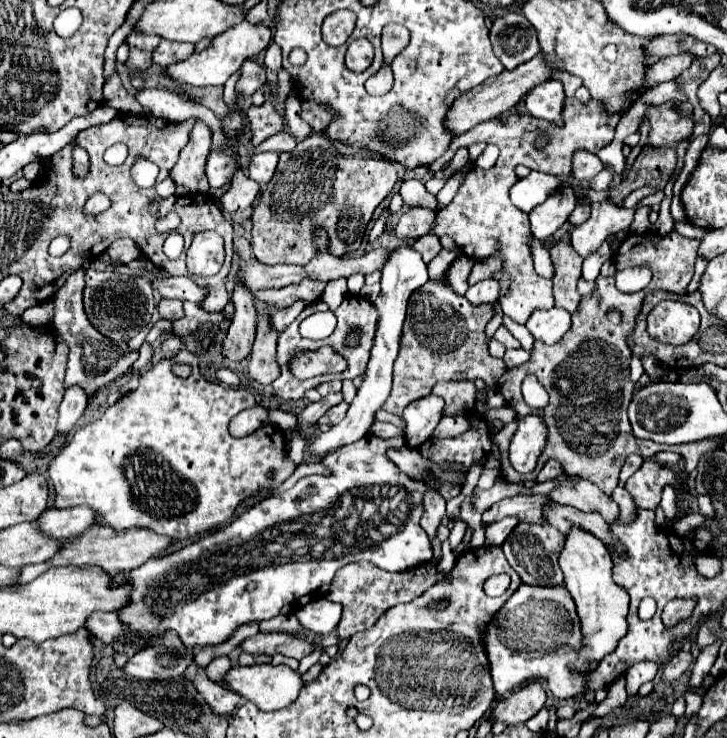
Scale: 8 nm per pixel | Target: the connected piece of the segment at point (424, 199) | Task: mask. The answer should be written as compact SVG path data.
M417 180L402 181L399 194L402 196L404 203L409 206L421 206L431 210L437 209L436 196L427 192L424 184Z

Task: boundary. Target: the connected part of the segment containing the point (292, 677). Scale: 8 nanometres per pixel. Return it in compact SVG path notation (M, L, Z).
M255 664L255 666L229 668L223 682L231 690L241 694L245 700L255 702L261 710L281 710L281 708L289 706L297 698L299 690L303 686L303 680L295 670L291 670L289 666L273 666L273 664L263 664L263 666Z

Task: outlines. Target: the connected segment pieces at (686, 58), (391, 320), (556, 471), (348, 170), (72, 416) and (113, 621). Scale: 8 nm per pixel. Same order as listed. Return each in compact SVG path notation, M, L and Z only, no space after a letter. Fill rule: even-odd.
M677 54L675 58L663 58L649 68L649 72L645 74L645 82L659 84L659 82L675 80L683 70L687 70L687 66L691 66L693 60L695 54Z
M401 244L397 248L391 250L389 260L383 268L383 278L381 278L381 294L375 300L375 308L379 310L379 330L375 332L375 344L371 348L371 358L367 364L367 372L363 376L363 384L357 390L357 396L353 400L353 404L349 406L349 412L345 416L345 420L341 420L337 426L331 426L329 432L321 432L315 434L309 440L307 452L311 456L323 458L327 456L331 450L337 450L345 444L357 442L359 438L367 436L369 426L375 422L373 416L375 412L383 406L383 402L389 398L391 394L391 376L393 376L393 362L397 358L399 352L399 338L401 338L401 326L405 320L405 310L407 310L407 300L409 296L421 288L425 282L429 280L427 276L427 264L423 262L423 258L419 256L417 250L413 250L411 244Z
M549 460L547 464L545 464L545 474L541 472L539 476L537 476L537 480L535 482L547 482L547 480L555 480L557 476L561 476L563 474L563 466L557 462L557 460Z
M311 134L303 142L297 144L293 152L285 152L279 156L277 170L267 184L263 196L259 196L259 204L255 208L253 216L253 230L251 230L251 248L255 258L261 264L307 264L313 254L313 230L315 226L323 226L329 234L331 250L337 256L347 256L355 252L361 246L363 234L367 230L367 224L375 212L375 208L381 204L381 200L393 190L395 182L399 180L397 168L393 162L385 158L375 156L343 156L335 144L329 138L323 138L323 134ZM327 192L331 192L331 200L323 204L323 198L327 198Z
M71 386L65 390L65 398L59 406L59 422L57 422L57 438L67 438L77 426L79 418L87 408L87 394L79 386Z
M103 612L91 614L91 618L87 618L87 628L95 638L99 638L105 644L111 644L117 636L127 632L127 626L119 622L117 614L103 614Z

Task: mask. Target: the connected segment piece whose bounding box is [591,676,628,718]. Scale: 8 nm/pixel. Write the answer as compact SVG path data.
M620 676L608 686L606 698L593 710L591 718L607 716L613 710L621 707L627 699L626 680L624 676Z

